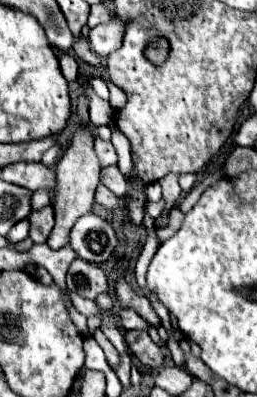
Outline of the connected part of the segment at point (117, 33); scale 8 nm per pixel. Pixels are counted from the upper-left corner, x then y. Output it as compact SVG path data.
M113 17L109 23L97 25L97 27L93 27L93 29L89 31L91 49L93 49L97 55L105 57L105 55L109 55L111 51L115 51L115 49L121 47L121 43L123 43L123 33L125 33L123 23L121 23L117 17Z

